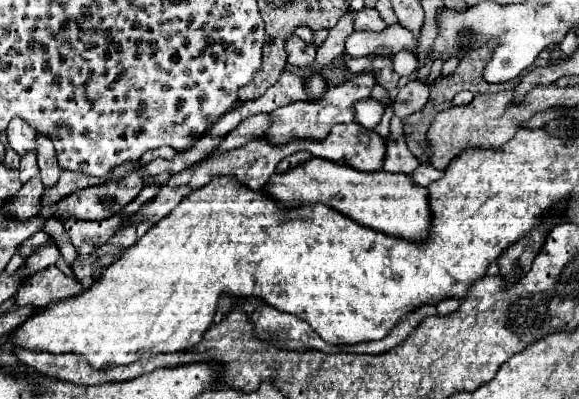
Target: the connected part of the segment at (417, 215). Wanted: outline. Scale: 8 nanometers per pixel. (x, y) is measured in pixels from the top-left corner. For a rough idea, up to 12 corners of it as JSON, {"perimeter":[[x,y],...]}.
{"perimeter":[[311,158],[275,172],[285,208],[323,202],[409,242],[429,236],[427,188]]}

